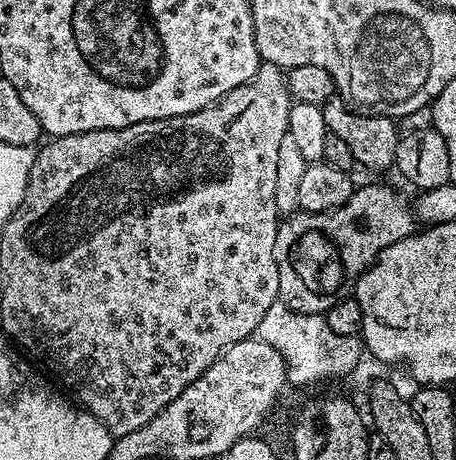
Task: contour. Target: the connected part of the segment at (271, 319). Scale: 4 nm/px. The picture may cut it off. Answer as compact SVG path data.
M274 301L257 325L257 340L280 352L287 363L289 380L314 385L350 374L358 365L364 347L357 336L340 336L332 331L323 314L296 313L282 301Z

